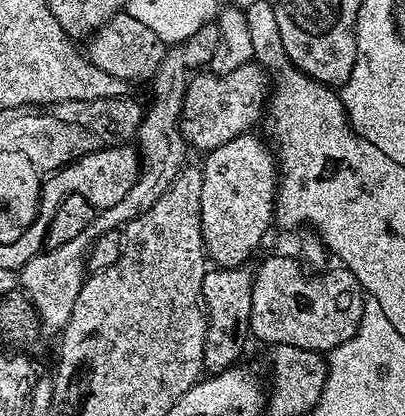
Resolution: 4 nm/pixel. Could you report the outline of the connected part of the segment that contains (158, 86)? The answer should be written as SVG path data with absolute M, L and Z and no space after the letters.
M171 46L152 80L154 104L145 108L142 123L138 127L136 150L140 156L140 166L132 189L128 189L128 193L124 193L124 197L116 201L116 205L101 208L93 221L84 225L84 229L76 233L76 237L72 237L72 241L64 241L64 245L39 251L21 267L21 290L33 305L34 312L38 314L38 322L45 330L47 327L54 333L61 332L72 317L72 305L76 305L76 297L80 297L80 289L86 284L86 256L90 254L96 237L125 228L127 223L140 217L140 213L150 209L164 195L174 184L182 168L187 166L188 144L182 136L180 126L187 82L188 69L184 65L181 46Z

